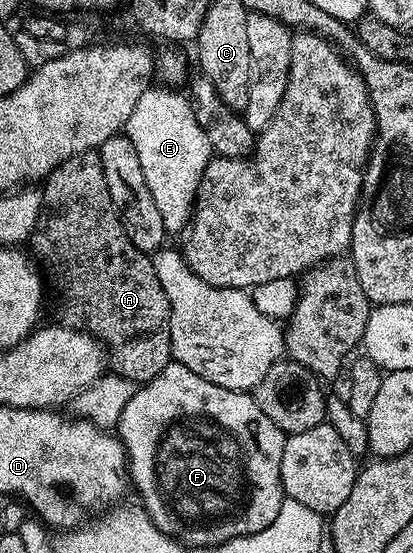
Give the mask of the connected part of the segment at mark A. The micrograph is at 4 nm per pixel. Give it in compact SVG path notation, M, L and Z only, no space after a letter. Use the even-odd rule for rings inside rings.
M99 152L66 159L43 182L42 211L31 245L31 256L56 280L65 307L106 346L106 361L115 376L143 383L168 365L172 360L170 299L158 283L151 256L138 251L126 235L106 187Z

